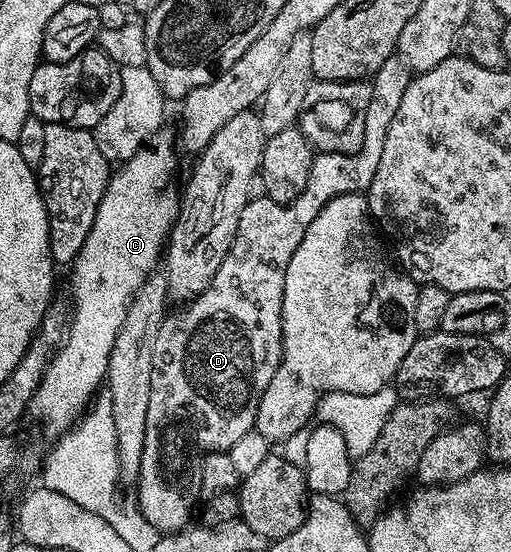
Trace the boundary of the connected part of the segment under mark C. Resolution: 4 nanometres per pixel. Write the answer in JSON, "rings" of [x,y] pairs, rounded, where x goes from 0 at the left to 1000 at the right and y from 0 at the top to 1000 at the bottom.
{"rings":[[[323,239],[309,241],[278,264],[256,290],[235,295],[213,317],[205,353],[202,362],[194,362],[194,377],[186,384],[186,406],[178,406],[178,420],[170,420],[162,449],[139,476],[145,549],[135,596],[125,620],[110,629],[72,710],[86,717],[96,699],[106,699],[112,707],[160,712],[166,730],[145,732],[145,752],[164,750],[168,732],[184,726],[192,708],[182,692],[207,690],[217,630],[225,630],[225,609],[233,609],[233,592],[241,587],[241,572],[249,572],[260,531],[317,473],[331,424],[354,380],[348,346],[331,339],[344,308],[346,279]]]}

